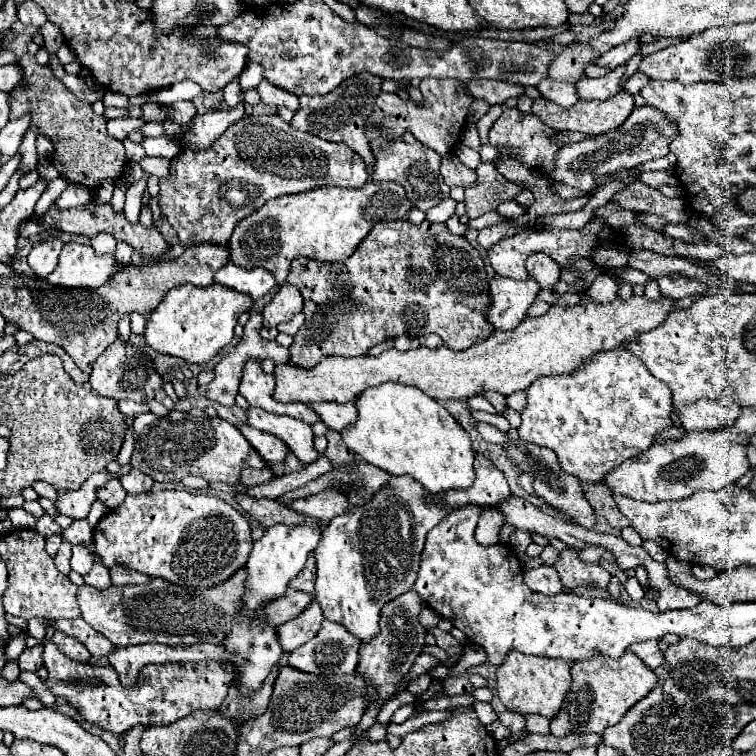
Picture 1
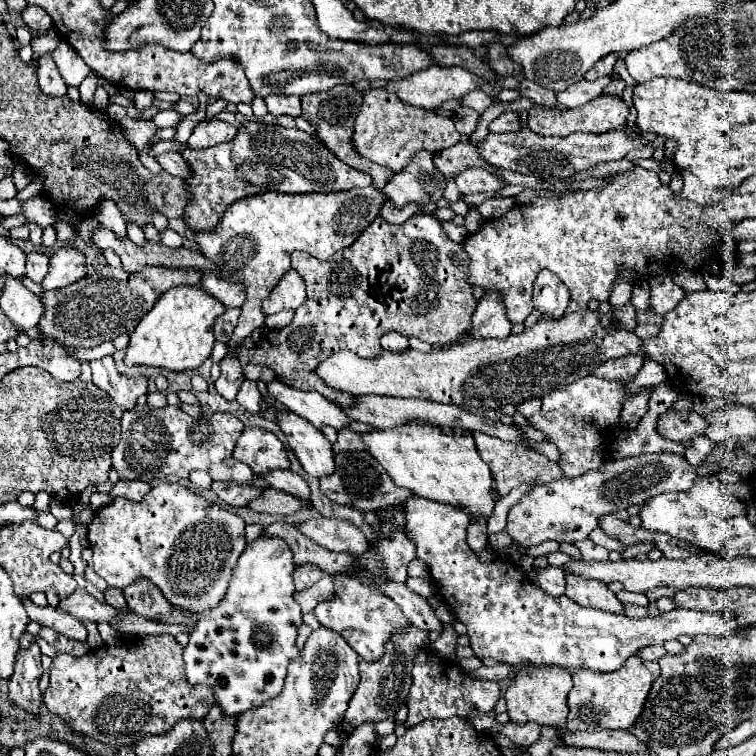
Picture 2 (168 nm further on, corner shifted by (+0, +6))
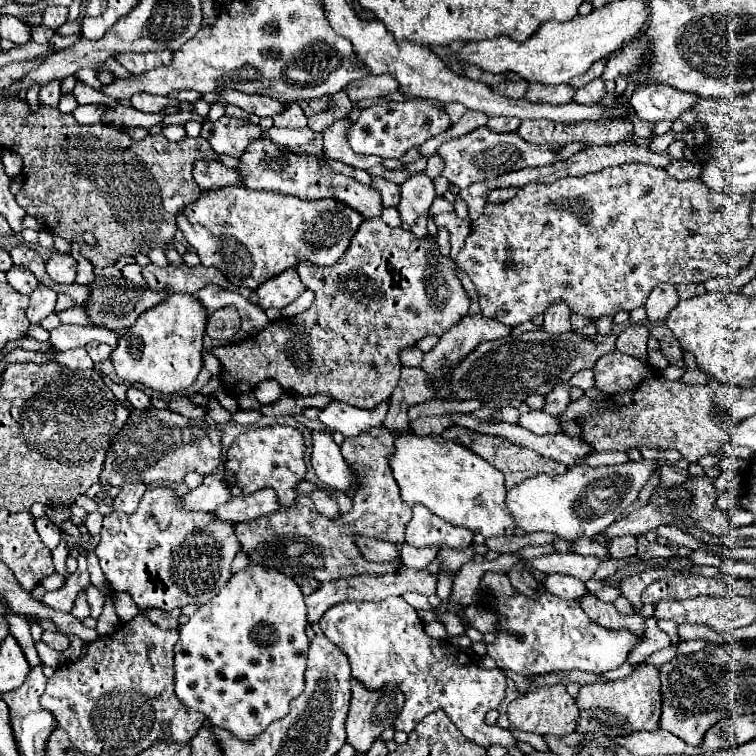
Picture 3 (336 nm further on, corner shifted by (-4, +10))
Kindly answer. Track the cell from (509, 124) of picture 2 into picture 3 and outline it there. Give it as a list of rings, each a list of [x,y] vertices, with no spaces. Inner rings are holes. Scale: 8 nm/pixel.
[[[490,117],[486,125],[488,125],[488,129],[492,129],[496,133],[512,133],[518,129],[520,119],[516,119],[516,117]]]

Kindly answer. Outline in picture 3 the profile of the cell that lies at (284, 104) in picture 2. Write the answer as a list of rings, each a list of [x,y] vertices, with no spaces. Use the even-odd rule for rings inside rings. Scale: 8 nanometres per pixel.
[[[292,101],[292,105],[288,105],[288,109],[274,119],[274,127],[306,127],[306,115],[300,105]]]

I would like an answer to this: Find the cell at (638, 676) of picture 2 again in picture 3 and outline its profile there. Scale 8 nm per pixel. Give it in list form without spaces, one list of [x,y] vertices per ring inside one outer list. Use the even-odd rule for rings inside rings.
[[[634,665],[634,671],[618,681],[604,681],[584,685],[576,697],[580,719],[578,733],[592,733],[592,727],[600,727],[602,735],[628,735],[632,731],[656,731],[660,719],[660,679],[654,665]]]

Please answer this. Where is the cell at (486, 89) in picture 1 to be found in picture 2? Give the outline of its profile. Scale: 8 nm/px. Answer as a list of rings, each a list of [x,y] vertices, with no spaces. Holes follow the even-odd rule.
[[[432,65],[428,69],[422,69],[410,77],[404,77],[404,79],[398,79],[398,81],[390,81],[384,89],[396,93],[404,103],[410,103],[410,105],[416,105],[416,107],[424,107],[424,109],[436,109],[440,107],[444,101],[450,101],[450,99],[460,99],[464,97],[468,91],[474,91],[482,85],[482,79],[476,77],[474,73],[462,69],[462,67],[438,67],[438,65]]]

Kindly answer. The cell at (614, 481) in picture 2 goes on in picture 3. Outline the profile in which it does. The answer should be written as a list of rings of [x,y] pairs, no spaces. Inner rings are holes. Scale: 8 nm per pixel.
[[[626,461],[624,465],[612,467],[588,467],[574,465],[564,475],[536,475],[516,485],[508,491],[506,505],[512,511],[512,517],[520,529],[526,533],[532,531],[550,531],[564,539],[594,537],[604,531],[616,517],[638,499],[642,487],[650,481],[654,471],[660,469],[658,461]]]

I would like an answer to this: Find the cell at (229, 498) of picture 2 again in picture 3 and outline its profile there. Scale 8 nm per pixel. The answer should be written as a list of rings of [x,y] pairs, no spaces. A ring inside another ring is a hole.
[[[206,475],[202,485],[198,485],[196,489],[182,497],[184,507],[192,511],[214,511],[220,505],[228,503],[230,499],[232,499],[230,487],[224,481],[216,479],[214,475]]]

